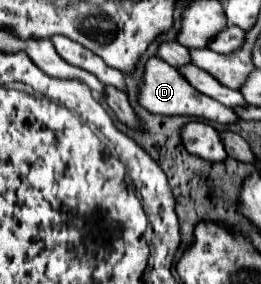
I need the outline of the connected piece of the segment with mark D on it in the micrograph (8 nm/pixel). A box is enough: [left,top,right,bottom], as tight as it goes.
[139,58,239,124]

